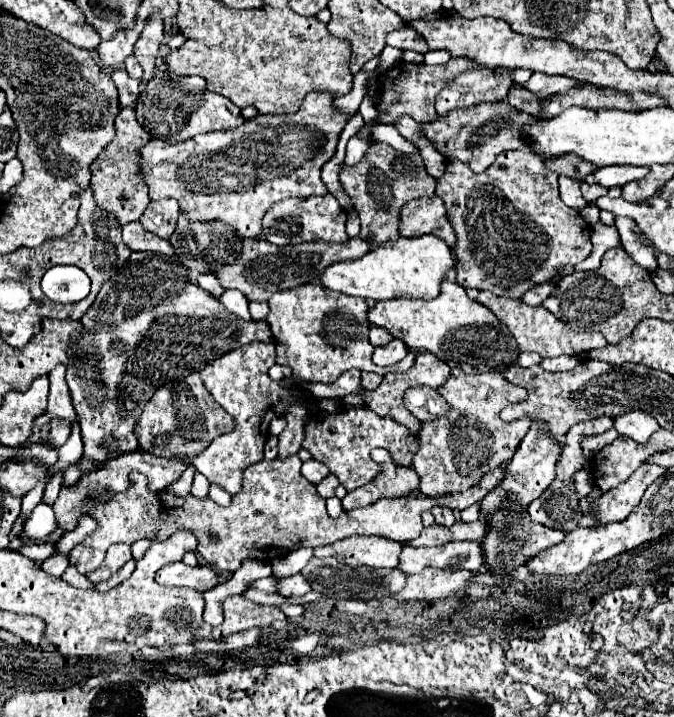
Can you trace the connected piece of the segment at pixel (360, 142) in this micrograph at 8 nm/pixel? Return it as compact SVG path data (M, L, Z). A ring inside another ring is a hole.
M351 137L349 139L349 143L347 143L347 155L345 155L345 163L347 165L355 165L355 163L359 163L359 159L365 155L365 151L367 151L367 141L365 139L361 139L361 137Z

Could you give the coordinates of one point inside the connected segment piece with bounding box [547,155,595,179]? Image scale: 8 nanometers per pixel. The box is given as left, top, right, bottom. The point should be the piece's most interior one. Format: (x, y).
(568, 165)

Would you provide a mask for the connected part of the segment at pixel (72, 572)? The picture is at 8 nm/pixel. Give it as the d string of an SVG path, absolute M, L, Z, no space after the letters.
M68 565L65 573L62 575L62 579L70 585L80 589L91 589L95 587L85 575L81 575L74 565Z

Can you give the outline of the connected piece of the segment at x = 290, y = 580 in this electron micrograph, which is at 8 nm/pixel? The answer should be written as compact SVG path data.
M291 575L287 579L279 579L277 593L285 595L285 597L289 597L289 595L305 595L307 591L311 591L311 587L309 587L307 579L301 577L301 575Z

